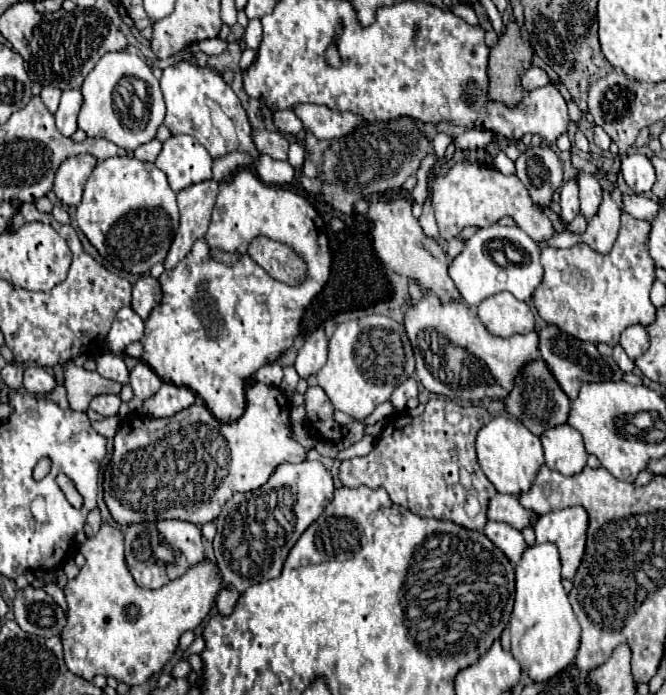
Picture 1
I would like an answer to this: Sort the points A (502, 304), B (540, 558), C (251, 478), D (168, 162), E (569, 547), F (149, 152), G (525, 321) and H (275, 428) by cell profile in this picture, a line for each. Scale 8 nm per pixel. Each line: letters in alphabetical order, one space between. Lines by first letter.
A G
B
C H
D
E
F

